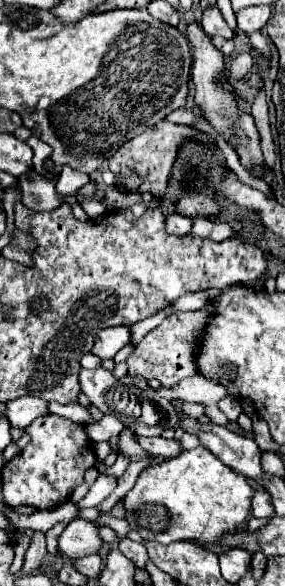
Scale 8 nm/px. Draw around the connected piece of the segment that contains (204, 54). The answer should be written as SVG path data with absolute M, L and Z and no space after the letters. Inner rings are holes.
M193 23L187 27L187 39L191 41L193 45L193 55L195 55L195 63L193 63L193 81L195 81L195 101L197 105L203 109L205 113L205 119L225 137L229 139L239 157L241 157L241 163L253 173L253 175L261 175L263 173L263 167L265 167L265 161L263 161L263 153L261 153L261 141L259 141L259 133L255 129L255 123L253 123L253 117L243 113L237 103L231 99L231 93L225 91L223 87L217 85L215 81L215 73L225 69L225 57L221 51L217 51L211 43L211 37L205 35L205 31L201 29L199 23Z

